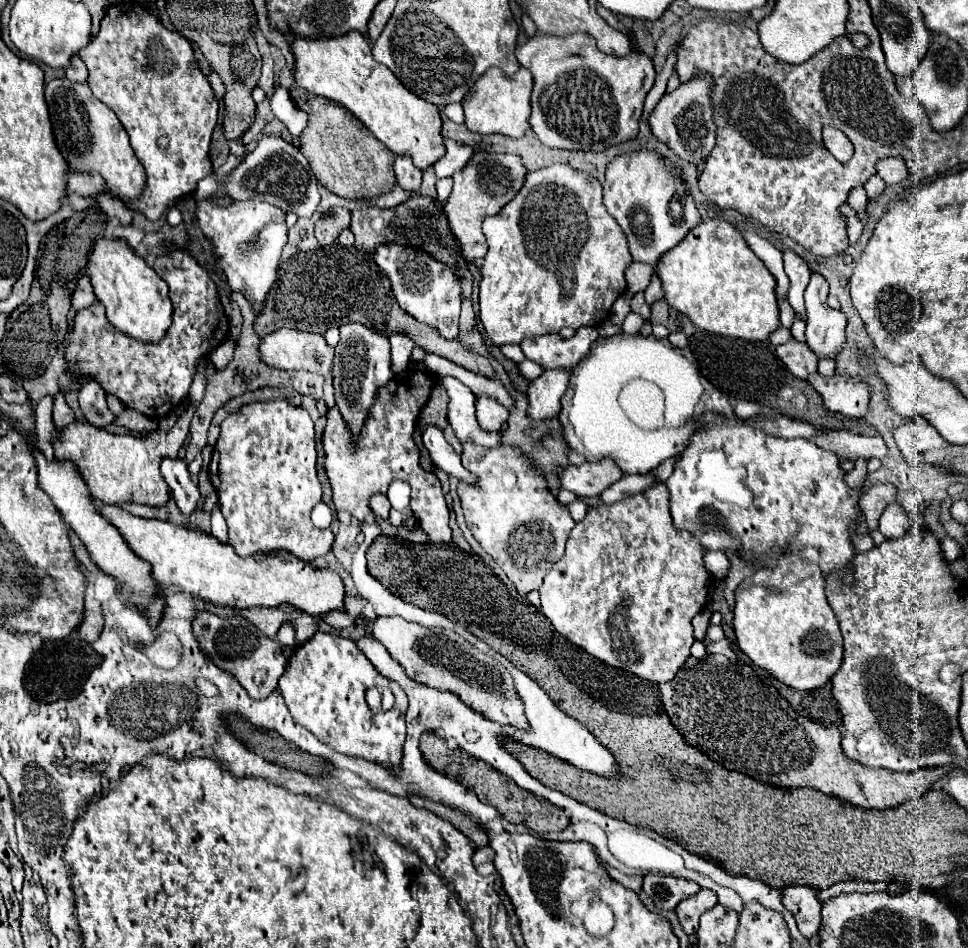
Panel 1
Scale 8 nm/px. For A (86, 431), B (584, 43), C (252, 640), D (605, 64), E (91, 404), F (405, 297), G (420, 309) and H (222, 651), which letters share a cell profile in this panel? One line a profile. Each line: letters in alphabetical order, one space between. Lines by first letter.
A
B D
C H
E
F G

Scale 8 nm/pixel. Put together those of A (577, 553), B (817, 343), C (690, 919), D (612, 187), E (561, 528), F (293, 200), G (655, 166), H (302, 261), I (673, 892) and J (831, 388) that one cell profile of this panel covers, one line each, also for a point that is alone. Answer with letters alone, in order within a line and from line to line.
A
B
C
D G
E
F
H
I
J

